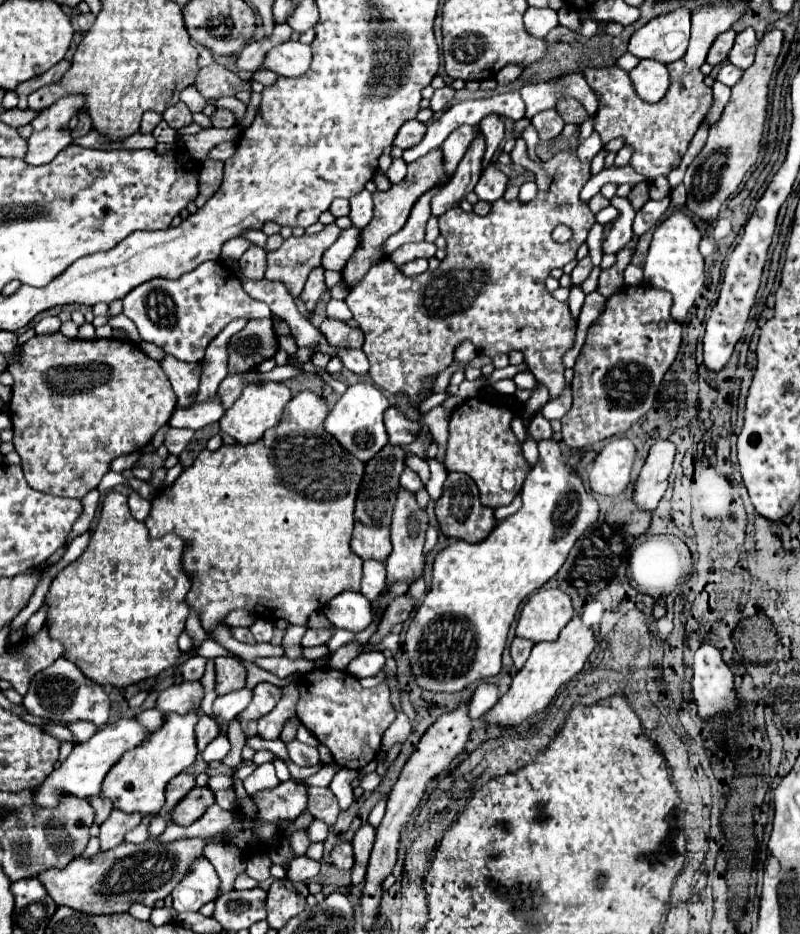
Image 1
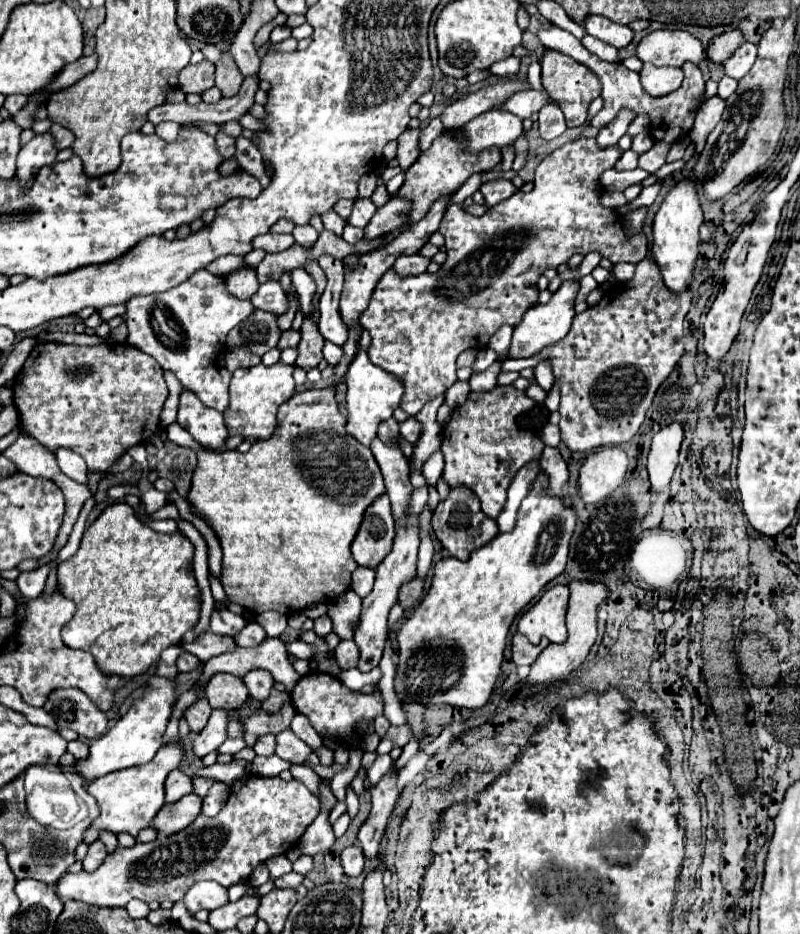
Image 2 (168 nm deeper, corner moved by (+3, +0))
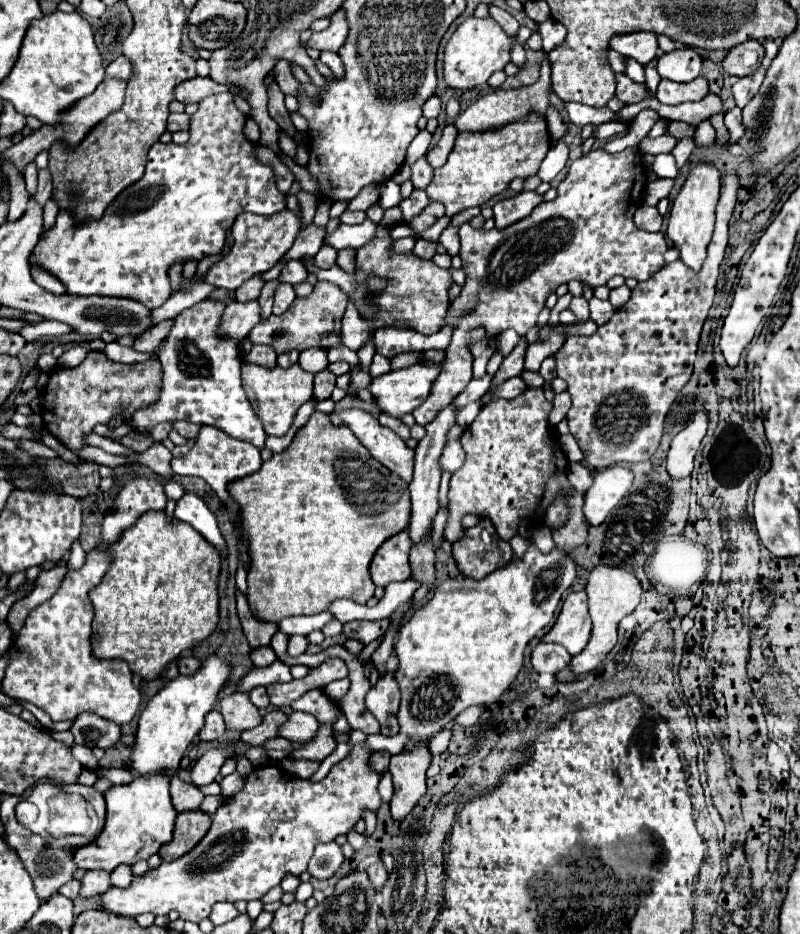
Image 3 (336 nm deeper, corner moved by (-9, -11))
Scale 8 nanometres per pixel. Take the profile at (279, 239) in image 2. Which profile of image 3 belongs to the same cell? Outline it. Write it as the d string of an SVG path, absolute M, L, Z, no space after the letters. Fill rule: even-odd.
M381 224L377 226L375 240L371 240L371 244L365 244L363 248L357 250L357 264L355 264L353 276L349 276L339 266L319 270L307 262L311 262L311 258L303 258L307 272L315 274L319 280L337 284L347 294L347 298L355 304L359 314L363 318L375 320L377 328L393 326L395 322L403 322L407 328L411 328L415 332L435 334L445 324L445 314L447 314L447 304L449 304L449 288L453 284L449 270L439 268L433 260L423 260L423 258L415 256L413 252L407 252L407 254L393 252L393 238L389 236L389 228L385 228ZM369 276L385 278L387 286L379 294L373 294L367 286Z

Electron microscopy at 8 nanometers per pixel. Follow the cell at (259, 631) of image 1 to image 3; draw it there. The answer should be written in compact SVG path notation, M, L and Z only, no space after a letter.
M263 646L257 650L251 650L251 660L257 668L263 668L263 666L271 666L277 660L277 656L275 656L271 646Z

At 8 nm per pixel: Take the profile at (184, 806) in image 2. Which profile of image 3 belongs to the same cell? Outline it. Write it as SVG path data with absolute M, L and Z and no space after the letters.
M201 810L193 812L181 812L175 820L175 830L173 830L173 840L165 844L159 850L159 856L163 860L177 860L179 856L185 856L211 828L211 818L209 814Z

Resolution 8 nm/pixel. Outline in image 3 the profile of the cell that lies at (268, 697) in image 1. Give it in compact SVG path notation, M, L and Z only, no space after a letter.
M257 686L257 688L253 688L253 690L249 692L249 698L251 698L251 702L253 702L257 708L265 708L265 706L269 706L269 696L267 696L265 686Z

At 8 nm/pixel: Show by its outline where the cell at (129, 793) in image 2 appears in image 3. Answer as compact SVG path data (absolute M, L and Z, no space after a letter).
M143 776L127 786L113 786L105 792L105 802L107 818L101 834L85 846L71 848L77 868L113 872L121 864L133 866L139 860L147 860L157 854L163 844L171 842L177 812L169 796L169 776Z

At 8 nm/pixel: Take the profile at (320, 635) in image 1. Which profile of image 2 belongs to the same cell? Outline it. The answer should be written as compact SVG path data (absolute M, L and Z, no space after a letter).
M323 615L323 617L317 617L317 619L313 621L313 631L315 631L315 633L319 633L319 637L325 637L327 633L331 633L331 631L333 631L331 619L329 619L327 615Z

